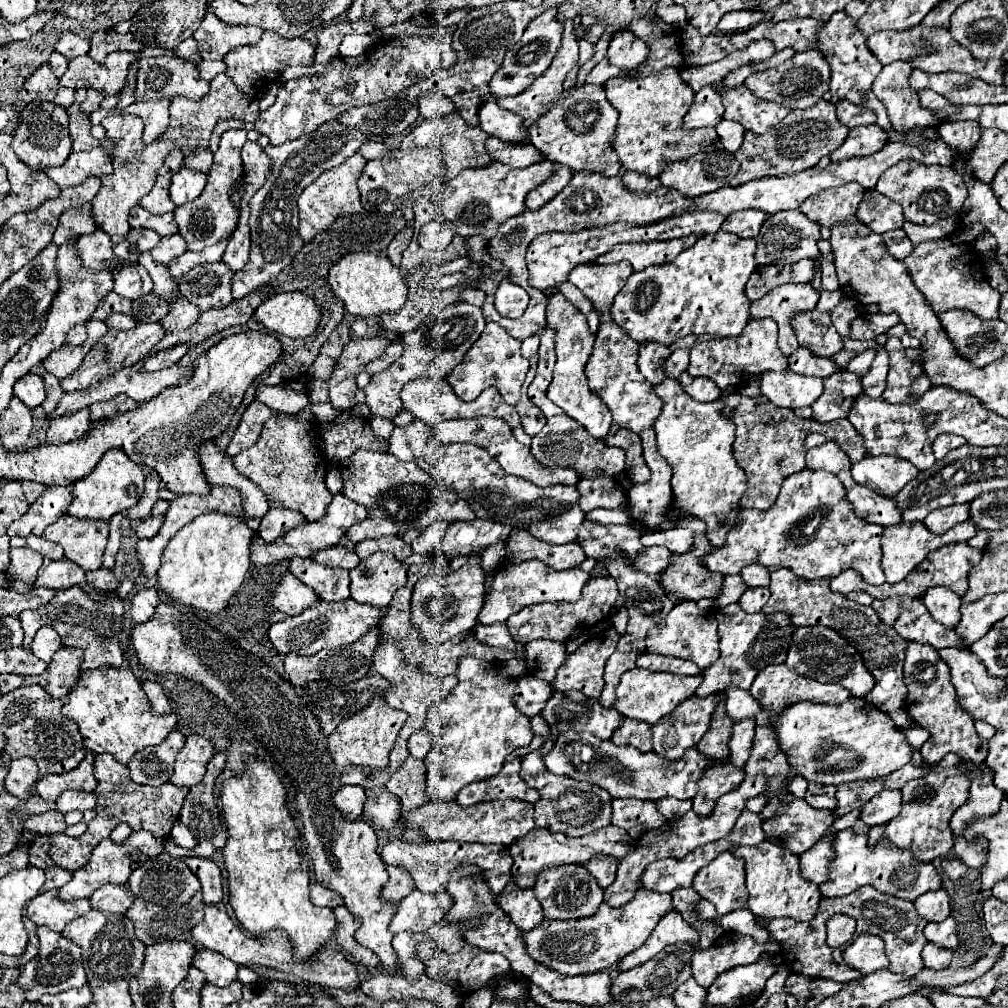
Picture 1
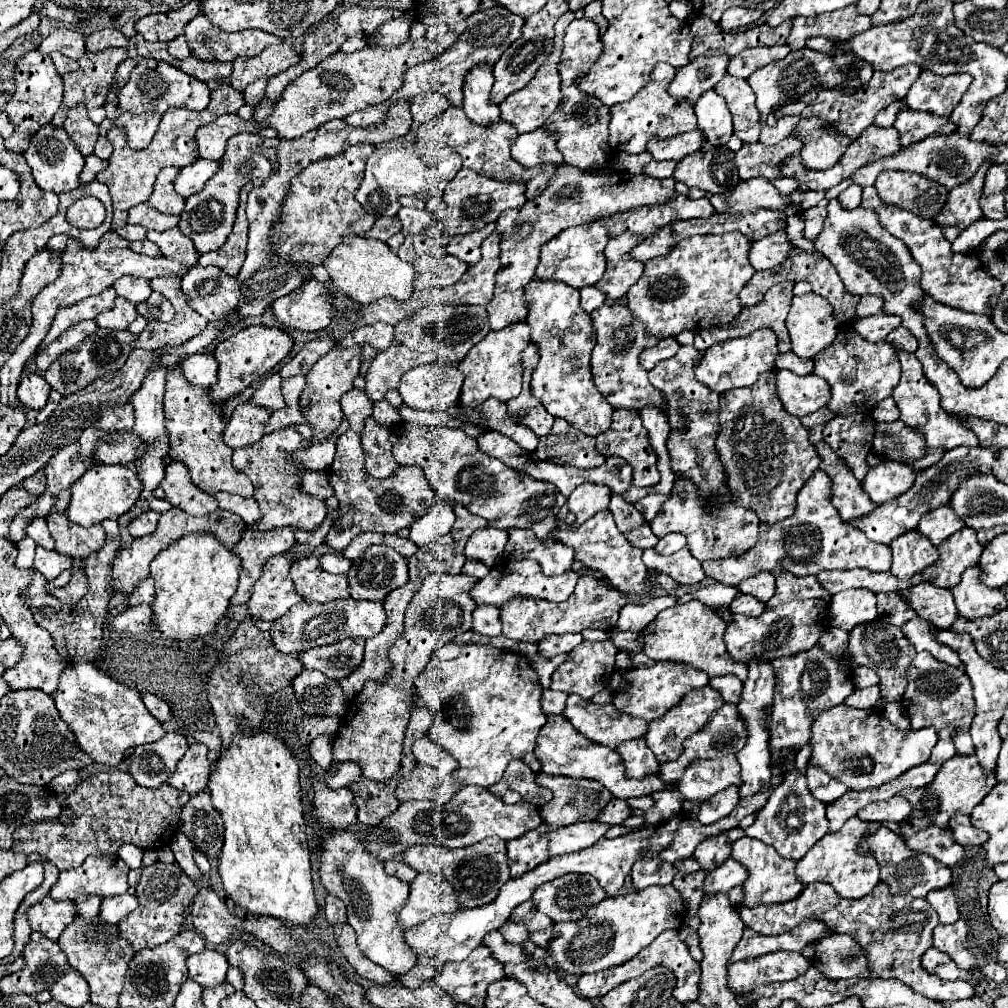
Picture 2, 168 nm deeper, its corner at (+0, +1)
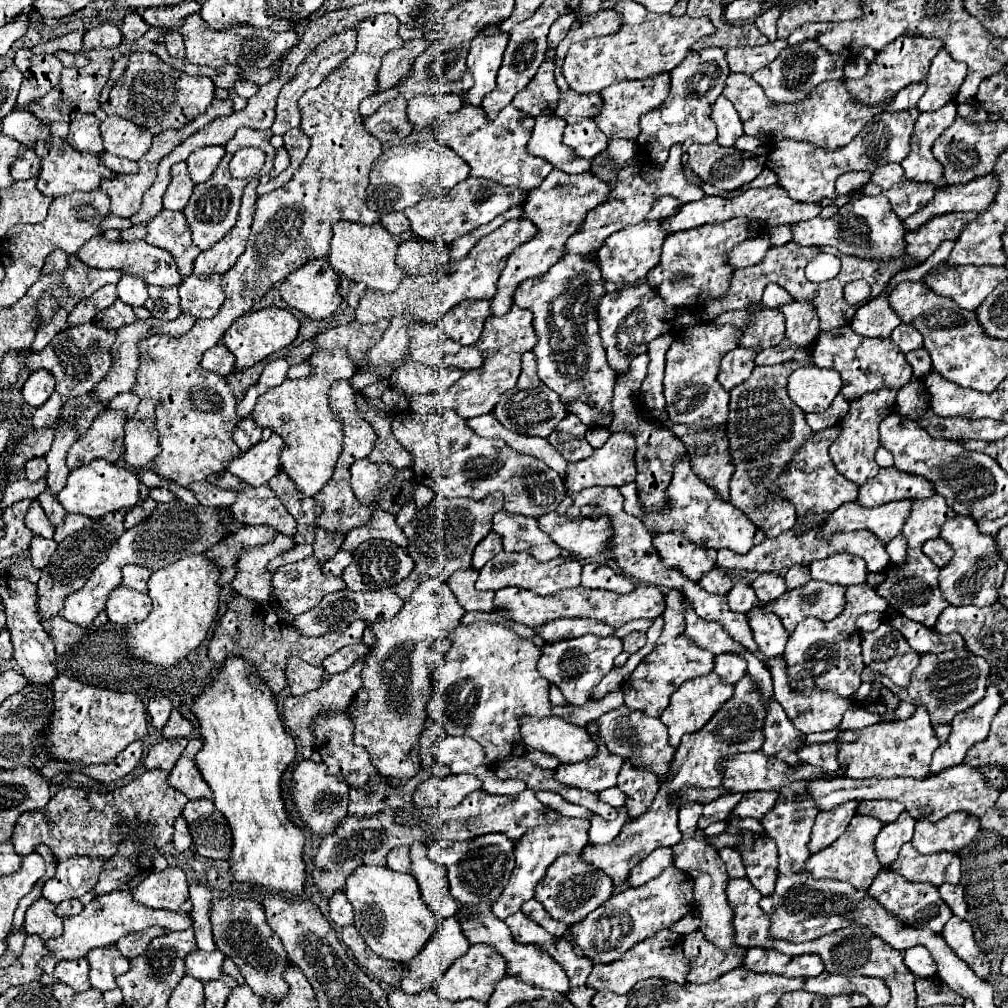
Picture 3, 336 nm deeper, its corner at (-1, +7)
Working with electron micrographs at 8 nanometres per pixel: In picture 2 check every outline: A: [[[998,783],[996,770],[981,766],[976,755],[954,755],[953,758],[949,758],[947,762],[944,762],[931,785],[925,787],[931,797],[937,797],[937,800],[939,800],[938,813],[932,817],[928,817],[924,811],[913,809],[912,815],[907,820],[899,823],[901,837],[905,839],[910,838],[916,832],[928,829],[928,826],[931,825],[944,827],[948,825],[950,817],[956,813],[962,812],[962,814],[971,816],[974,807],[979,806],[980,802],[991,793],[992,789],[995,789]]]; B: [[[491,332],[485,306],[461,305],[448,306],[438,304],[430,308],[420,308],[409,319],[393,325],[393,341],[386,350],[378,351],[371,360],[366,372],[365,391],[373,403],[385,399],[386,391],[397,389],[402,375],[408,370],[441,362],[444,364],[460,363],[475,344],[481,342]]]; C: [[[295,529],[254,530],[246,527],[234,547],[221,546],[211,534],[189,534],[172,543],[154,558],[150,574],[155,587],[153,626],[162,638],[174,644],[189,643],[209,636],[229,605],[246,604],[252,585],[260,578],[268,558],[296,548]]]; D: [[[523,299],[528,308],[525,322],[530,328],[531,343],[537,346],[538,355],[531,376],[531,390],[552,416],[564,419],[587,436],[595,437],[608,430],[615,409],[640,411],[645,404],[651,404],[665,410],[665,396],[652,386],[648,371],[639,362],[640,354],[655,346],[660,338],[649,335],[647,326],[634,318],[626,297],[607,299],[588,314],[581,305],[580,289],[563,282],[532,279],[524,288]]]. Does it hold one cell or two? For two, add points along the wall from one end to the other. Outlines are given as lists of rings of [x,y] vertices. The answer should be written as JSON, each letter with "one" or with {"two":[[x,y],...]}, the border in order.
{"A":"one","B":"one","C":{"two":[[232,547],[231,551],[240,561],[240,569],[237,586],[229,598],[231,604]]},"D":{"two":[[591,314],[591,321],[596,335],[590,355],[592,379],[605,400],[614,409]]}}

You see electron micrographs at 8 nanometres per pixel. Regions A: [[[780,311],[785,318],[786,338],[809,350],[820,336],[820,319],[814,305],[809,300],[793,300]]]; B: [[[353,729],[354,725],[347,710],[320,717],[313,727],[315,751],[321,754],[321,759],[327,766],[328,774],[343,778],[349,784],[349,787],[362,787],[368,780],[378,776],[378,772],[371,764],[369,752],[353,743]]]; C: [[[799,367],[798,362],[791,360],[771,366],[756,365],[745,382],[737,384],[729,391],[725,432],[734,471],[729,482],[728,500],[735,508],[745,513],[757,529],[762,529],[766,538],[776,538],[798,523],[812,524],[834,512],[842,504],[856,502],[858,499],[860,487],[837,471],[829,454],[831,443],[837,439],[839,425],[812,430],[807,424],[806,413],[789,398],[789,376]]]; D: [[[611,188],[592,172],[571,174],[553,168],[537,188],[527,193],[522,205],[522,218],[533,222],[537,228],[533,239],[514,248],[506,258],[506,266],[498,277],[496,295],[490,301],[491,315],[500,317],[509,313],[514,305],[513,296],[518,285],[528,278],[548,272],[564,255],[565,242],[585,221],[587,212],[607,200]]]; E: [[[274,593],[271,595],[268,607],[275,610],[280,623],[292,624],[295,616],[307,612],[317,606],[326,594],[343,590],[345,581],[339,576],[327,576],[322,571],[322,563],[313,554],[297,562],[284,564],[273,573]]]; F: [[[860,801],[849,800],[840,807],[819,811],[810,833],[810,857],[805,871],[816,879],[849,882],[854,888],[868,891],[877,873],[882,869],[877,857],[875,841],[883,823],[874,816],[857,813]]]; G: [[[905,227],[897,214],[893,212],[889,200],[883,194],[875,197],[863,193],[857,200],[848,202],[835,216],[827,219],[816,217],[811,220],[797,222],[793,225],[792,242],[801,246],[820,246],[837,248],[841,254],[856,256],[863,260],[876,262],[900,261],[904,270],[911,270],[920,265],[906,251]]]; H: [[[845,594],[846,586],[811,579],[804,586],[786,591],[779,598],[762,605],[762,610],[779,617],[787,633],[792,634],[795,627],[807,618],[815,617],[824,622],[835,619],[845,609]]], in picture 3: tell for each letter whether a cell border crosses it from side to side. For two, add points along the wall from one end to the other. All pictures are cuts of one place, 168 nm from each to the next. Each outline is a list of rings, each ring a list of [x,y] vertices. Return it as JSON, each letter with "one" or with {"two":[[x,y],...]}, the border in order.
{"A":"one","B":"one","C":{"two":[[814,431],[792,456],[792,460],[771,488],[793,506],[797,523]]},"D":"one","E":"one","F":{"two":[[856,812],[848,822],[848,826],[831,843],[810,855]]},"G":"one","H":"one"}

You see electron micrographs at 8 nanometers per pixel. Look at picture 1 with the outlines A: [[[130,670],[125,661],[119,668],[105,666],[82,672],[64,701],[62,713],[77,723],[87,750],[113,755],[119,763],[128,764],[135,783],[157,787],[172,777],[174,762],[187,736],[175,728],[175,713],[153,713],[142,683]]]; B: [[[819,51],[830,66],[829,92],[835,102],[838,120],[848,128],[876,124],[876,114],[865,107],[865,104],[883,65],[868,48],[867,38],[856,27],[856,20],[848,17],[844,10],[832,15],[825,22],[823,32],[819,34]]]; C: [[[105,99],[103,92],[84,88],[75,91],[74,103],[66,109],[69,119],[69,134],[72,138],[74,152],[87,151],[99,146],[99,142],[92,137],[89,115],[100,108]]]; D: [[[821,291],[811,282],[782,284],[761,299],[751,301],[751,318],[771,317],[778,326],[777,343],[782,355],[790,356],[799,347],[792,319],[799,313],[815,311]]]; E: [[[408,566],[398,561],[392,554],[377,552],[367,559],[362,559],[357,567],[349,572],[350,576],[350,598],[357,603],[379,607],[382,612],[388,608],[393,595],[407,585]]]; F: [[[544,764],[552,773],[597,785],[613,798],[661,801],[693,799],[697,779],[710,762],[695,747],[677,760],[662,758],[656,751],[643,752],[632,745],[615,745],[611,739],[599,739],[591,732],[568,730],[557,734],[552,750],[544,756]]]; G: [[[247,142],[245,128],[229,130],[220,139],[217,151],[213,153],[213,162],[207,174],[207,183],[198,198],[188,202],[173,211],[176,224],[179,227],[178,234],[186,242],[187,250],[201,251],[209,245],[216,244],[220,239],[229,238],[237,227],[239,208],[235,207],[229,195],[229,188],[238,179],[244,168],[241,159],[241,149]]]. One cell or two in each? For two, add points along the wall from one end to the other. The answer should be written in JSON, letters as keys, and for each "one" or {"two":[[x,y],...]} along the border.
{"A":{"two":[[175,728],[158,744],[146,746],[136,752],[128,763]]},"B":{"two":[[834,101],[836,99],[844,99],[864,107]]},"C":{"two":[[86,90],[85,98],[79,105],[79,111],[87,116]]},"D":"one","E":"one","F":"one","G":"one"}

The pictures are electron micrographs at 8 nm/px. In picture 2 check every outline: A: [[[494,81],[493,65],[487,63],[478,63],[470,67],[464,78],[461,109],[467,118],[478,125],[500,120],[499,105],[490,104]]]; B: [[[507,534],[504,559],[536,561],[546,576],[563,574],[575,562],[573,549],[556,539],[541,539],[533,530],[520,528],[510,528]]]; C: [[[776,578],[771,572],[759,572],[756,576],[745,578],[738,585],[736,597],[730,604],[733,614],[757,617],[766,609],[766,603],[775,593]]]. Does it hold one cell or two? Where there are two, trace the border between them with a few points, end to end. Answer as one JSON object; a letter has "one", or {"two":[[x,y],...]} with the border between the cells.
{"A":"one","B":"one","C":{"two":[[739,591],[749,593],[764,605]]}}

